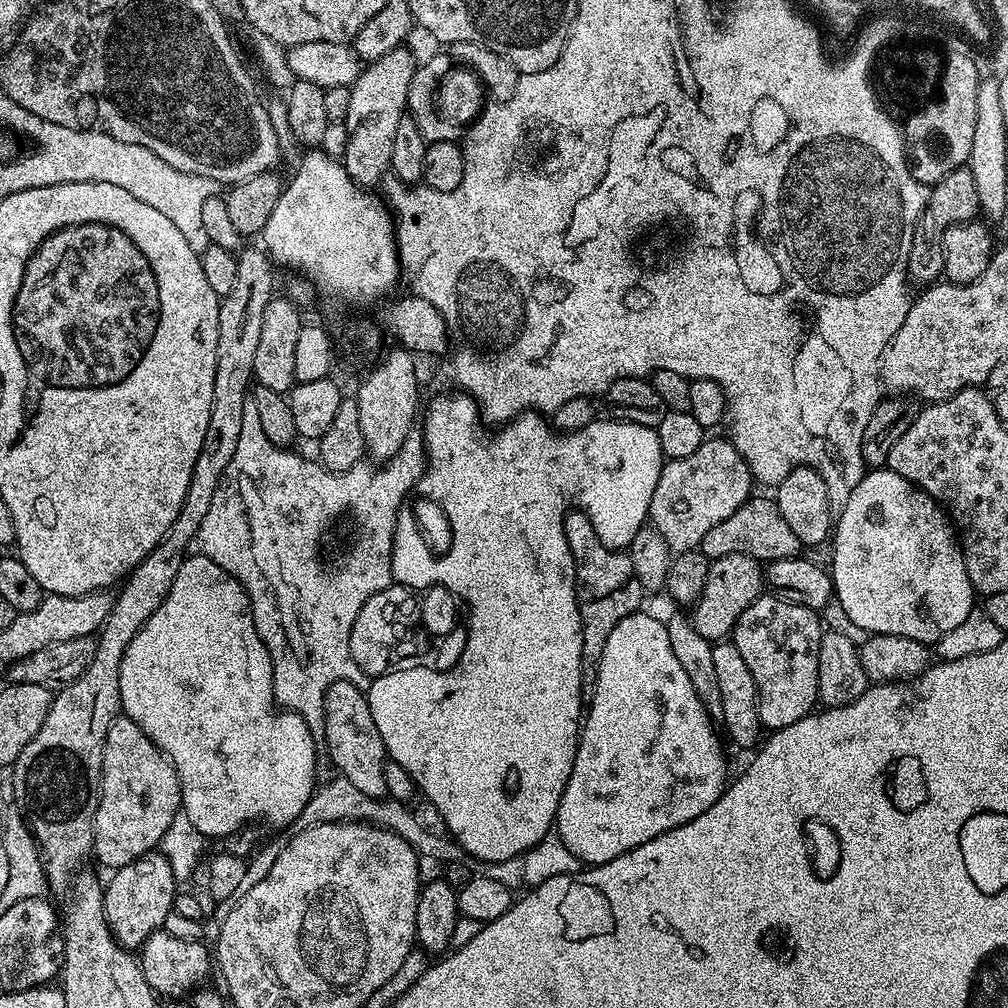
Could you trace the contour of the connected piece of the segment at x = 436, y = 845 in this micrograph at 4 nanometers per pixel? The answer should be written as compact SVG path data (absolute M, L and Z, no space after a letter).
M341 776L334 778L328 785L317 787L310 802L303 808L302 814L292 825L289 825L288 830L291 835L296 835L302 830L313 828L316 825L333 824L334 821L351 820L353 822L372 823L376 827L388 828L404 841L410 842L412 848L416 849L417 855L423 859L438 860L440 864L462 861L474 876L493 879L494 882L501 882L502 885L513 890L518 890L518 887L521 886L522 888L525 885L523 861L519 857L504 859L502 862L486 862L476 859L467 855L464 847L450 836L446 834L440 836L428 830L408 808L410 806L403 801L375 798L363 793L349 779Z

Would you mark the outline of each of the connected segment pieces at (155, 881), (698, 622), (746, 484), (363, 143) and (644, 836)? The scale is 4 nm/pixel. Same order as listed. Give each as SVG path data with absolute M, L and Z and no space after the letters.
M153 850L142 854L134 862L115 869L106 880L104 889L104 913L114 934L123 948L139 950L150 938L150 934L161 931L166 922L166 914L173 912L178 881L170 862L163 852Z
M726 554L726 558L711 561L702 594L697 598L690 612L694 630L698 630L698 634L702 634L702 638L707 640L723 641L735 628L742 610L753 604L765 588L766 572L761 561L750 558L746 554Z
M708 438L694 454L665 463L658 486L654 486L654 498L650 498L648 520L666 538L673 553L690 552L699 549L702 538L706 538L711 528L718 526L722 518L730 518L753 492L752 471L732 441Z
M392 48L382 58L371 61L347 93L348 113L342 116L342 123L348 127L348 137L342 163L350 178L361 186L379 185L392 162L394 130L398 130L398 122L406 114L410 82L418 67L406 49Z
M637 610L637 611L635 611L635 612L633 612L633 613L632 613L632 615L631 615L631 616L627 616L627 617L626 617L626 618L622 618L622 622L618 622L618 626L614 626L614 631L613 631L613 632L612 632L612 633L610 633L610 638L606 638L606 646L605 646L605 647L604 647L604 648L603 648L603 650L602 650L602 658L601 658L601 659L600 659L600 664L599 664L599 666L597 666L597 668L596 668L596 678L595 678L595 682L596 682L596 689L595 689L595 690L594 690L594 691L593 691L593 692L592 692L592 693L590 693L590 700L592 700L592 705L590 705L590 706L589 706L589 708L588 708L588 705L587 705L587 708L586 708L586 715L585 715L585 716L584 716L584 717L583 717L583 720L582 720L582 727L581 727L581 730L580 730L580 741L579 741L579 742L578 742L578 746L577 746L577 747L576 747L576 757L575 757L575 758L574 758L574 770L570 770L570 778L569 778L569 779L568 779L568 781L567 781L567 782L566 782L566 790L562 790L562 802L558 802L558 810L557 810L557 811L556 811L556 822L555 822L555 825L554 825L554 832L555 832L555 833L556 833L556 834L557 834L557 835L559 835L559 836L560 836L560 838L561 838L561 840L562 840L562 842L564 842L564 843L565 843L565 844L566 844L566 846L567 846L567 847L568 847L568 848L569 848L569 850L570 850L570 853L571 853L571 854L574 854L574 855L576 855L576 856L577 856L577 858L578 858L578 859L579 859L579 860L580 860L580 862L581 862L581 865L584 865L584 866L595 866L595 865L598 865L598 864L605 864L605 863L606 863L606 862L610 862L610 861L611 861L611 860L613 860L613 859L614 859L614 858L618 858L618 857L619 857L619 856L621 856L621 855L622 855L622 854L626 854L626 853L627 853L627 852L629 852L629 851L630 851L630 850L634 850L634 849L635 849L635 848L637 848L637 847L638 847L638 846L642 846L642 842L650 842L650 841L651 841L651 840L653 840L653 839L654 839L654 838L658 838L658 834L662 834L662 833L663 833L663 832L665 832L665 831L666 831L666 830L674 830L674 829L675 829L675 828L677 828L677 827L678 827L678 826L682 826L682 825L683 825L683 824L685 824L685 823L686 823L686 822L690 822L690 821L691 821L691 820L693 820L693 819L694 819L694 818L698 818L698 814L702 814L702 813L703 813L703 812L705 812L705 811L706 811L706 810L710 810L710 806L714 806L714 802L715 802L715 801L716 801L716 799L717 799L717 798L718 798L718 797L719 797L719 796L721 796L721 794L723 794L723 793L724 793L724 790L725 790L725 787L726 787L726 779L725 779L725 780L724 780L724 748L723 748L723 746L722 746L722 745L720 745L720 736L721 736L721 733L720 733L720 732L719 732L719 731L718 731L718 728L717 728L717 732L718 732L718 733L716 733L716 728L715 728L715 726L714 726L714 725L712 725L712 724L715 724L715 723L714 723L714 717L712 717L712 715L711 715L711 714L709 714L709 712L708 712L708 711L707 711L707 710L706 710L706 706L705 706L705 705L704 705L704 703L703 703L703 702L702 702L702 698L698 698L698 690L694 690L694 685L693 685L693 684L691 684L691 682L690 682L690 678L689 678L689 677L688 677L688 676L687 676L687 675L686 675L686 670L682 670L682 666L681 666L681 664L680 664L680 663L678 663L678 657L676 657L676 656L675 656L675 655L674 655L674 650L670 650L670 634L669 634L669 633L668 633L668 626L667 626L667 623L665 623L665 621L664 621L664 620L663 620L663 619L661 619L661 620L655 620L655 618L654 618L654 617L652 617L652 616L647 616L647 614L646 614L646 613L644 613L644 610Z

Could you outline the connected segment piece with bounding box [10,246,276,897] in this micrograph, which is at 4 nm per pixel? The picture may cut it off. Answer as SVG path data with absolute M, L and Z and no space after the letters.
M241 247L236 261L238 262L238 279L234 290L222 297L218 310L218 346L216 347L216 365L214 366L214 398L210 406L210 422L206 425L206 438L202 438L202 450L198 450L198 458L194 462L194 474L190 474L190 486L186 486L186 498L182 502L182 510L178 510L178 518L174 518L174 526L168 533L142 558L133 572L129 572L123 581L118 595L112 603L106 622L100 627L95 637L96 649L94 658L86 670L72 684L63 685L53 695L52 705L46 714L46 722L42 722L42 730L26 742L26 750L18 754L15 764L11 765L12 792L20 803L19 811L29 828L36 845L40 847L40 861L44 863L44 873L48 883L47 891L53 897L67 897L72 891L72 881L85 867L84 859L93 855L92 824L96 821L96 811L100 805L100 783L102 782L102 758L106 746L106 734L116 717L121 715L120 706L120 667L126 654L126 646L134 642L134 634L146 626L146 622L166 602L166 594L170 594L170 586L174 586L174 578L178 578L178 570L193 547L198 526L202 526L210 502L214 502L214 490L222 482L222 474L226 474L226 466L230 466L230 458L234 458L234 449L238 446L238 437L242 434L242 409L250 399L250 389L254 384L254 354L258 350L258 341L262 335L262 317L266 314L266 306L274 298L272 287L276 284L276 276L272 273L274 261L267 251L259 247Z

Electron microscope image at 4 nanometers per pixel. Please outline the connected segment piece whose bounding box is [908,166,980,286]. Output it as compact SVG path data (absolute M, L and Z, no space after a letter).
M965 166L946 174L937 184L931 185L928 201L920 221L912 235L912 245L908 255L908 275L920 286L928 286L939 281L944 274L944 235L948 228L977 219L980 212L978 190L974 187L974 174Z

